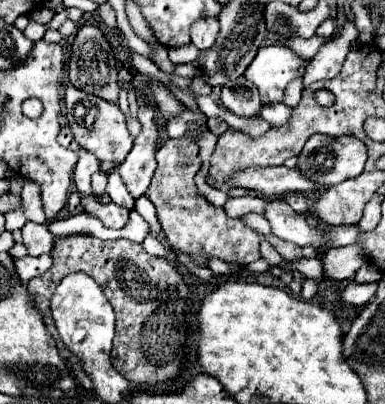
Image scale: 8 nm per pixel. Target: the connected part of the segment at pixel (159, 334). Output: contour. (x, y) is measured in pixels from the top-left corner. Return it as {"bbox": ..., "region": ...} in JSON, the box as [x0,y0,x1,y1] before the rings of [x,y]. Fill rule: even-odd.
{"bbox":[26,234,188,384],"region":[[[90,234],[56,238],[50,256],[52,268],[42,276],[32,278],[26,288],[32,304],[42,314],[48,334],[54,340],[58,340],[58,334],[50,316],[50,296],[64,276],[72,272],[84,272],[102,286],[114,308],[116,333],[110,354],[112,366],[134,384],[160,384],[178,376],[184,356],[180,340],[186,340],[184,308],[188,288],[174,266],[168,264],[168,260],[146,254],[136,242],[100,240]]]}

